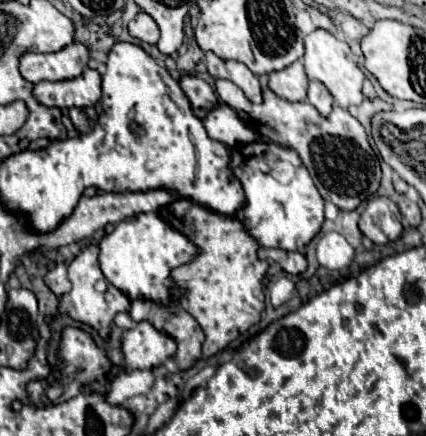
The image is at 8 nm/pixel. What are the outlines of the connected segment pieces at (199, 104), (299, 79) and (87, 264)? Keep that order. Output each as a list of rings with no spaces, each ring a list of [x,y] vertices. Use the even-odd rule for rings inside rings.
[[[184,76],[180,80],[182,90],[186,92],[186,96],[192,102],[192,110],[198,118],[204,118],[212,108],[218,106],[218,98],[214,94],[214,90],[200,78],[196,76]]]
[[[300,62],[290,64],[290,68],[284,68],[282,72],[272,72],[268,76],[268,84],[270,84],[270,90],[286,102],[304,102],[306,100],[308,78],[306,78]]]
[[[90,244],[84,246],[82,252],[70,262],[68,266],[68,278],[72,282],[72,290],[64,296],[60,296],[60,306],[64,308],[64,312],[68,316],[72,316],[78,322],[84,322],[96,330],[100,330],[102,336],[108,336],[110,332],[110,324],[114,320],[114,316],[120,310],[130,310],[130,300],[126,294],[122,294],[120,290],[116,290],[102,274],[100,264],[98,264],[98,246]]]

